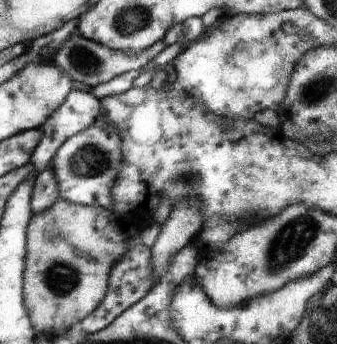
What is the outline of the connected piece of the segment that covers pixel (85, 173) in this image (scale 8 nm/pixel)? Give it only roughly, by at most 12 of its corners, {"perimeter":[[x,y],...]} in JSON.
{"perimeter":[[102,115],[51,165],[60,198],[112,209],[123,141]]}

